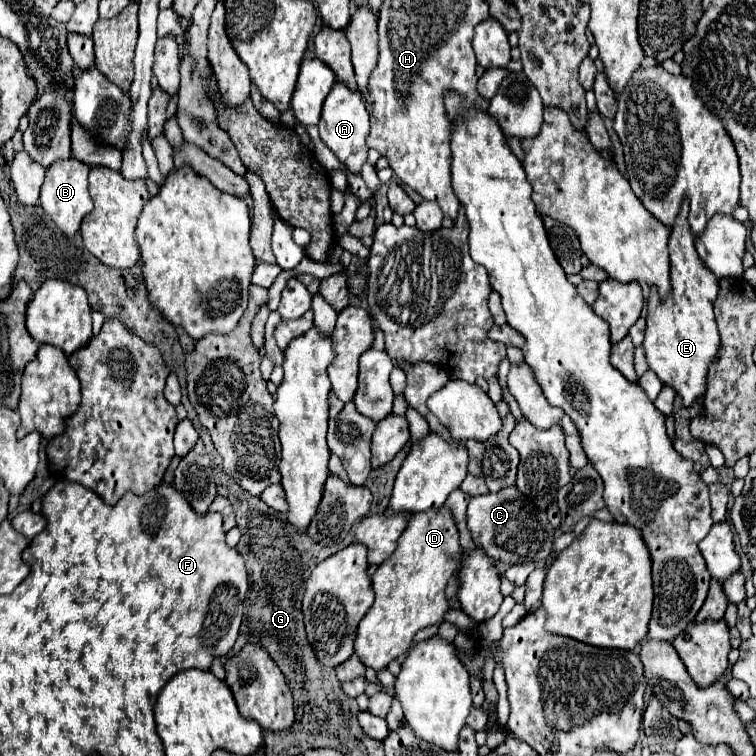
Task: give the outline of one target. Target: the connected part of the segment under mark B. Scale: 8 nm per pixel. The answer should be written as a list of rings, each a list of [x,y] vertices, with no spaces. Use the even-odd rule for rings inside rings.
[[[74,157],[64,159],[64,161],[56,161],[46,171],[46,181],[44,181],[42,193],[40,193],[40,207],[56,223],[56,227],[68,237],[72,237],[80,229],[84,215],[90,213],[94,207],[92,197],[88,193],[88,171],[90,171],[88,165],[82,165]]]

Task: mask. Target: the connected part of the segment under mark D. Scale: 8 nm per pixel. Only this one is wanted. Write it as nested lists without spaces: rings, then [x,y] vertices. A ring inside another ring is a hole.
[[[446,505],[408,517],[396,551],[372,575],[376,601],[358,625],[354,653],[366,667],[374,671],[388,667],[390,661],[408,653],[418,629],[442,623],[442,615],[448,611],[446,585],[460,569],[460,563],[462,549],[458,543],[458,529]]]

